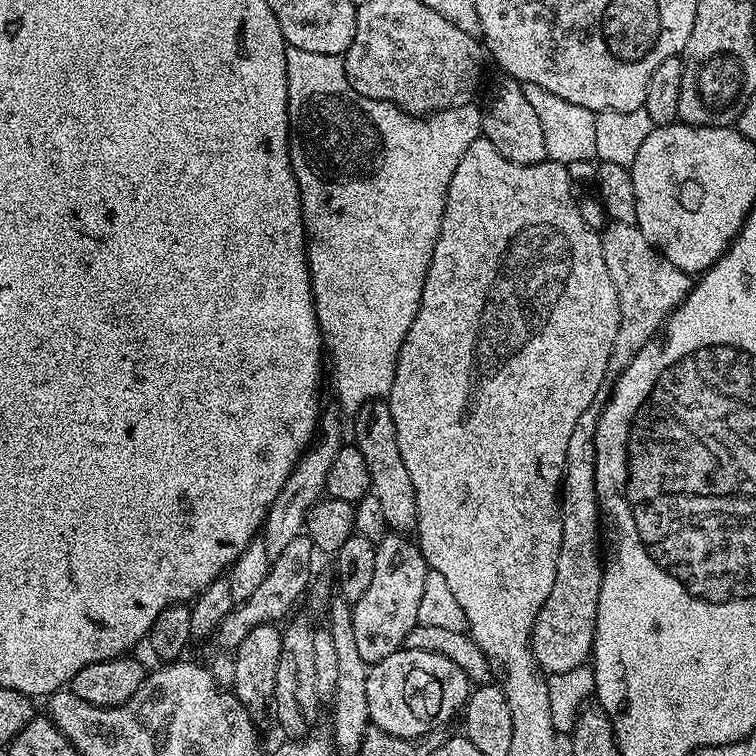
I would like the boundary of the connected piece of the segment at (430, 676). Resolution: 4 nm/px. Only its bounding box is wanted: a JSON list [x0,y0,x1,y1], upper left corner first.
[366,648,468,738]

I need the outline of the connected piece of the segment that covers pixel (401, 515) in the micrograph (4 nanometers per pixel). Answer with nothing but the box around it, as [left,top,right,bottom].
[352,400,416,534]

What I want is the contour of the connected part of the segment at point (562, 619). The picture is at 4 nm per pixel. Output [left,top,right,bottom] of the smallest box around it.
[532,404,602,673]

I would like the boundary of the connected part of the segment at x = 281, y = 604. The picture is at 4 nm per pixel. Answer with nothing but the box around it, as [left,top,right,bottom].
[214,534,314,650]

